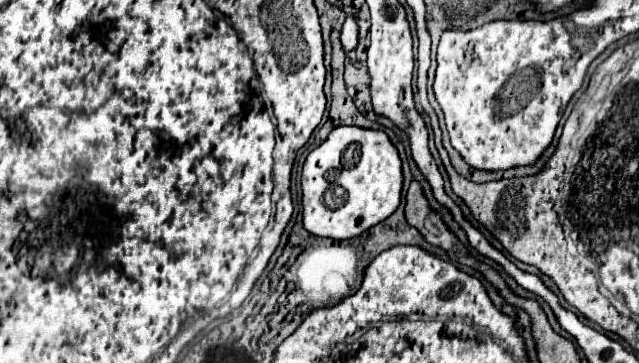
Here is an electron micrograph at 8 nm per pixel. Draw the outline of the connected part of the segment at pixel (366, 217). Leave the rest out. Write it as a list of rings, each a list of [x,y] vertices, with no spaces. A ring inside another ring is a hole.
[[[337,126],[303,164],[303,226],[323,238],[347,240],[389,218],[401,204],[403,170],[395,144],[383,130]]]

